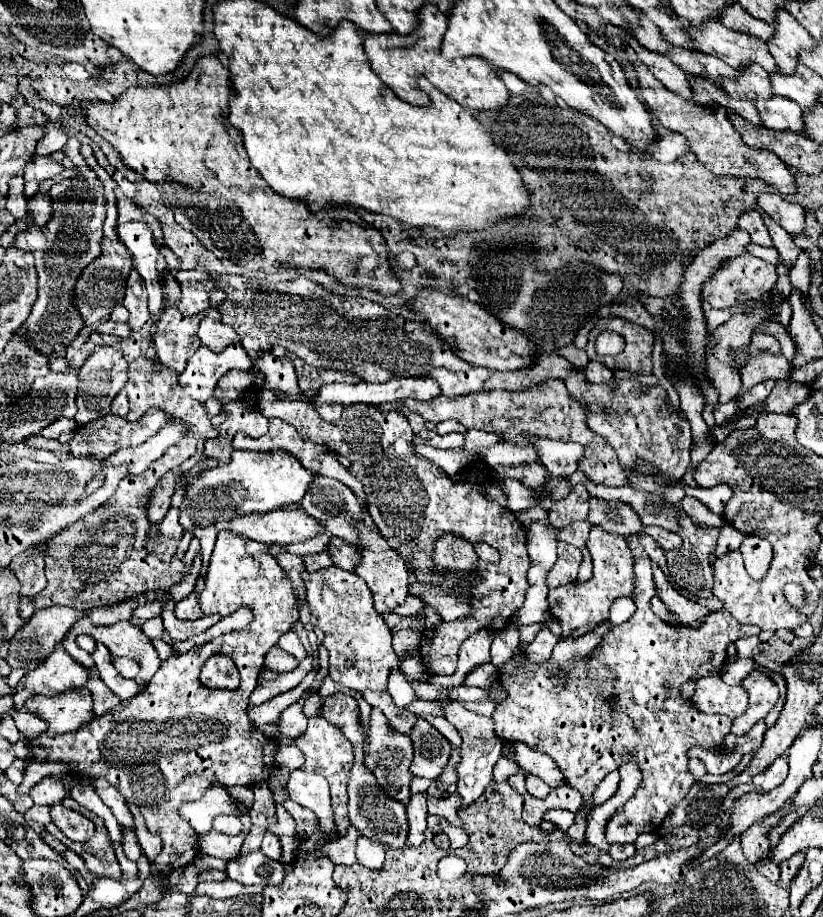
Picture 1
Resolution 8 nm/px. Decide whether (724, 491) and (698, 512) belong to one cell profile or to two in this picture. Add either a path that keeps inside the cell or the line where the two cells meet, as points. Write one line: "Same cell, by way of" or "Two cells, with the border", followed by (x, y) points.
Two cells, with the border (687, 495), (693, 496), (695, 499), (698, 499), (701, 503), (703, 503), (705, 507), (708, 507), (713, 513), (722, 516)

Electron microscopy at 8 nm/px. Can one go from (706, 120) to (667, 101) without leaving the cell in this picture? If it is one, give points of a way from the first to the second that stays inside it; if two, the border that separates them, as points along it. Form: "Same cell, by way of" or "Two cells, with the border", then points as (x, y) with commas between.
Same cell, by way of (683, 115)

